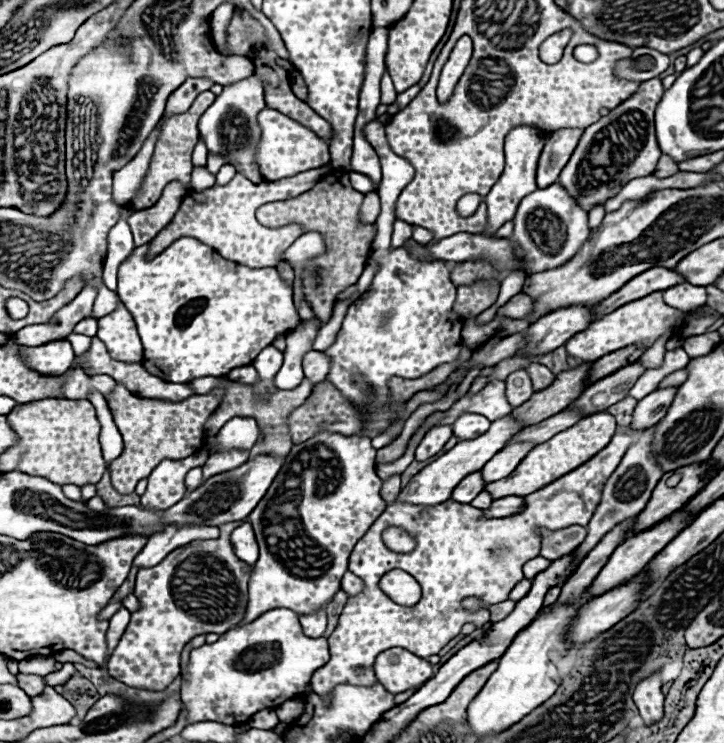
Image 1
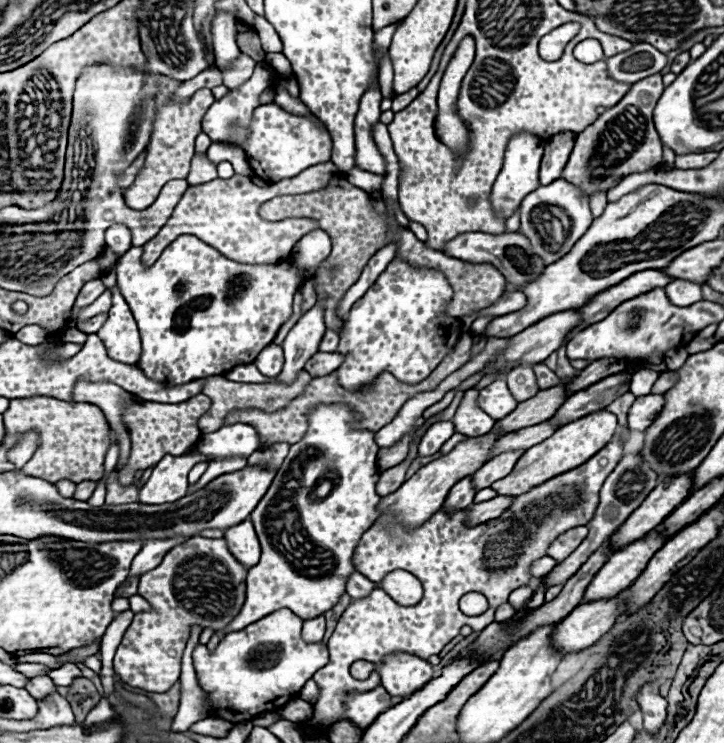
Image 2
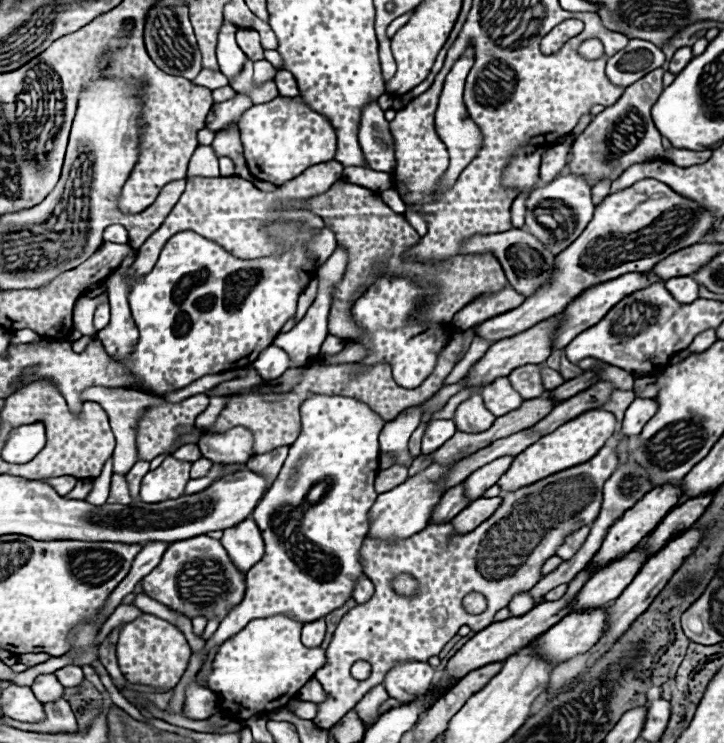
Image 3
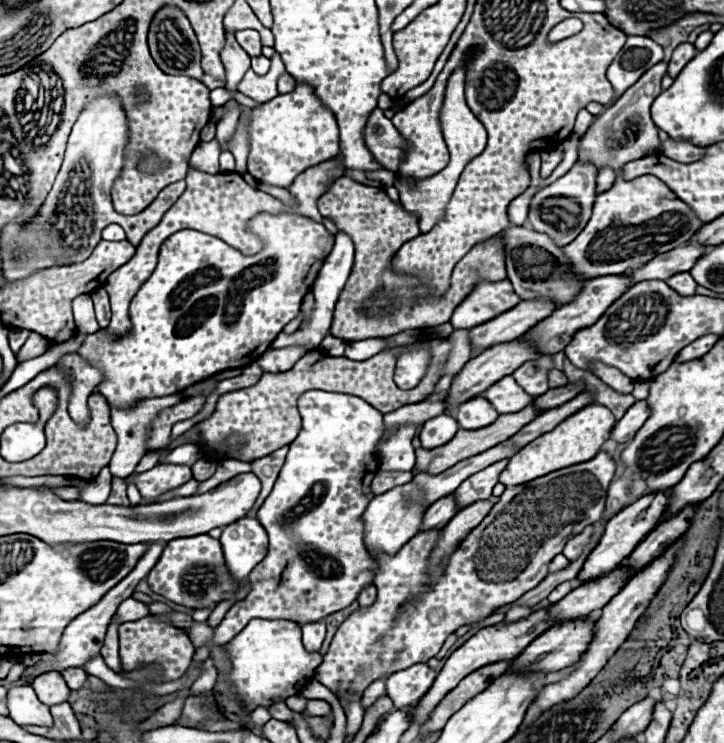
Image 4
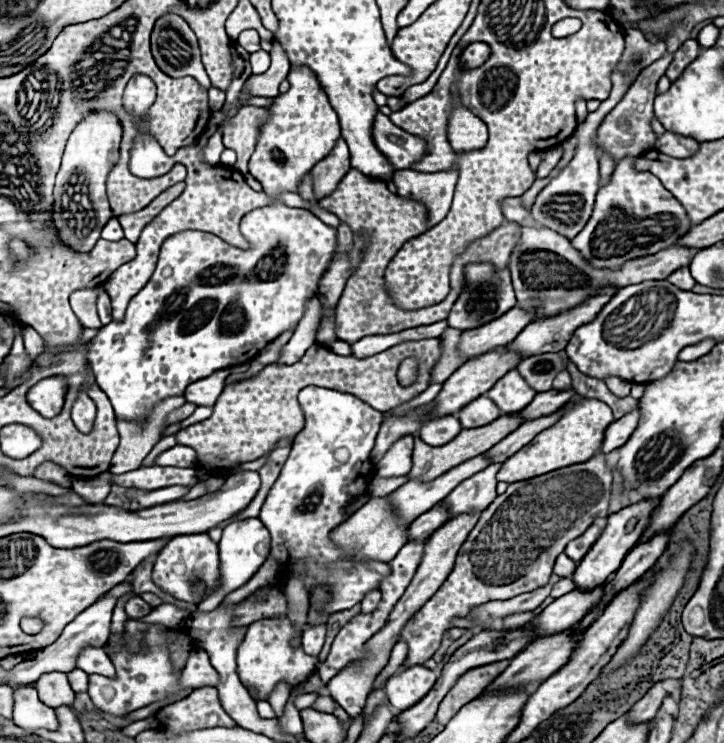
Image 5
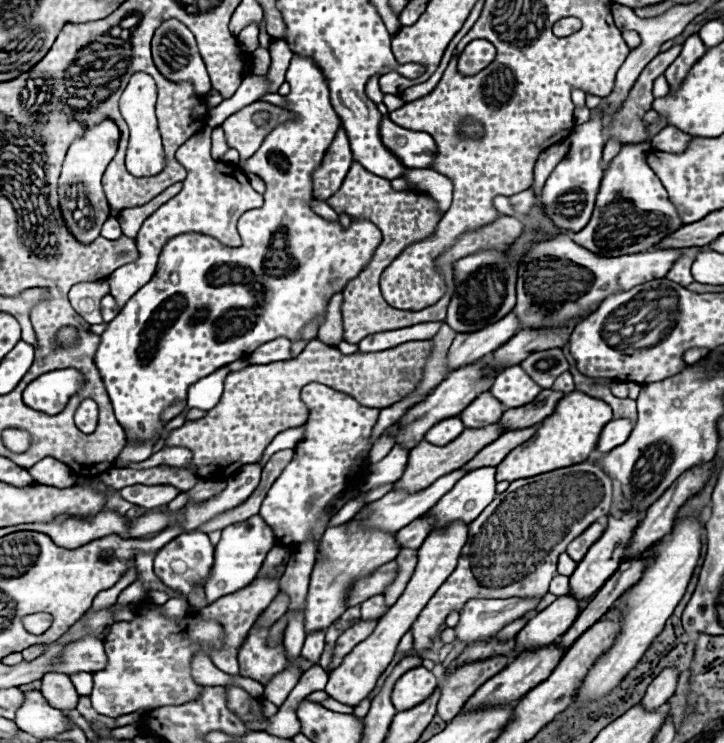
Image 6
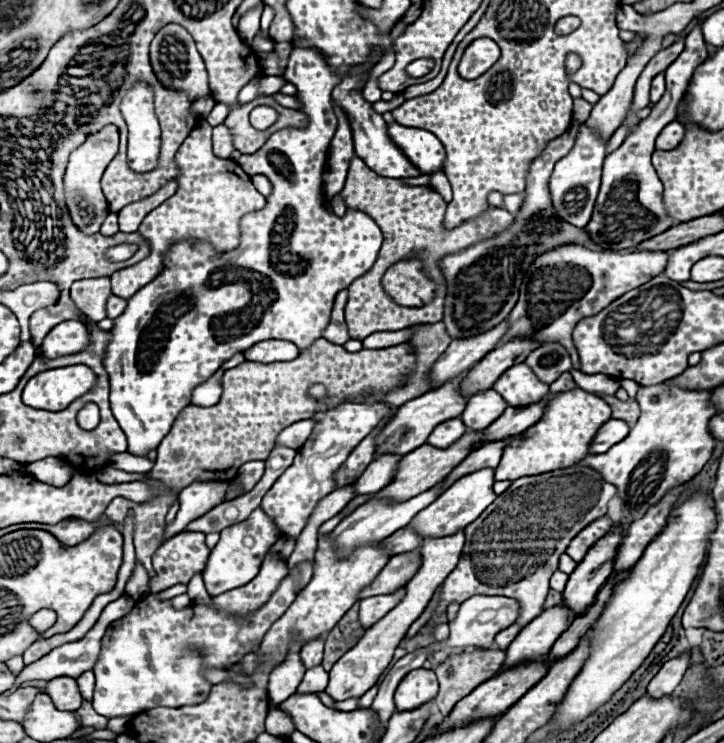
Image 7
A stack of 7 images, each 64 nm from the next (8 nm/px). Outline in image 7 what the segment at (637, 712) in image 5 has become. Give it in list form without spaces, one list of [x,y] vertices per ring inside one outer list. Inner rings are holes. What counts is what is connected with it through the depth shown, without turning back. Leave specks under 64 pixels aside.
[[[684,652],[682,656],[674,658],[674,660],[668,660],[660,672],[650,680],[648,684],[648,694],[652,698],[662,698],[662,696],[668,696],[674,692],[674,688],[680,684],[684,672],[688,670],[690,666],[690,652]]]

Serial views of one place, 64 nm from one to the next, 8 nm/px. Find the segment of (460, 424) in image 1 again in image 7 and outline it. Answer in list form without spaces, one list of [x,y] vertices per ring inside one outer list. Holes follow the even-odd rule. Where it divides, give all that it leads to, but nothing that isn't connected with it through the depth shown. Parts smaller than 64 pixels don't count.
[[[494,390],[478,392],[470,396],[466,410],[460,414],[462,422],[468,426],[468,430],[482,430],[488,424],[492,424],[504,410],[506,410],[506,400],[498,396]]]

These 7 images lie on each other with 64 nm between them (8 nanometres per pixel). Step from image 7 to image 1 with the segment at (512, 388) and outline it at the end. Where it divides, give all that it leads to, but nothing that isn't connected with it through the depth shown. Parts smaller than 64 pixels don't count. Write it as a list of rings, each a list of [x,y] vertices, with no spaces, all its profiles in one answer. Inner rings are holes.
[[[492,380],[474,396],[462,396],[452,408],[450,414],[440,424],[452,424],[460,412],[478,412],[484,414],[488,420],[498,420],[512,412],[512,406],[506,398],[506,386],[502,380]]]

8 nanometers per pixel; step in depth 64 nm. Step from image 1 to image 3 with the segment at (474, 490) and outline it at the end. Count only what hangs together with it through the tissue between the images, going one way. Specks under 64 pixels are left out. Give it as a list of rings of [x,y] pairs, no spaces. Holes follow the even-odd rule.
[[[458,484],[454,488],[450,488],[448,492],[444,492],[444,496],[440,498],[440,502],[434,506],[430,522],[432,524],[446,524],[450,522],[462,508],[466,508],[470,502],[464,498],[464,486]]]

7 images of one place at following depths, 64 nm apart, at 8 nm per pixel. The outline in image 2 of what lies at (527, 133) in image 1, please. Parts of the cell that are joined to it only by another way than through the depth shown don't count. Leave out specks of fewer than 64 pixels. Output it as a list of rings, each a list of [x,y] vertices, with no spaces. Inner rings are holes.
[[[520,132],[516,134],[510,144],[508,144],[508,150],[506,150],[506,158],[504,158],[504,166],[494,182],[494,188],[492,188],[492,206],[502,214],[502,216],[510,216],[514,212],[514,208],[522,202],[522,196],[530,194],[534,188],[540,186],[538,182],[538,168],[540,168],[540,160],[542,160],[542,146],[544,142],[534,136],[534,134],[528,134],[528,132]]]

